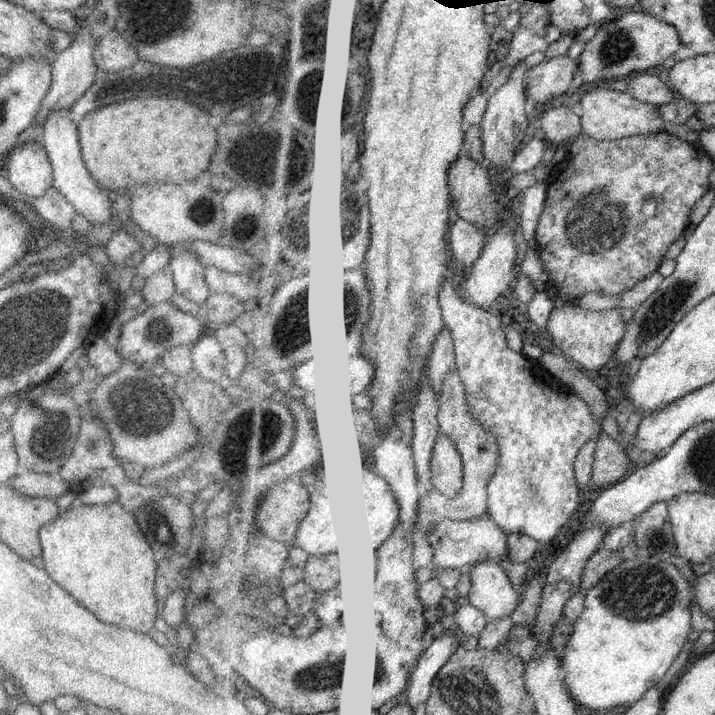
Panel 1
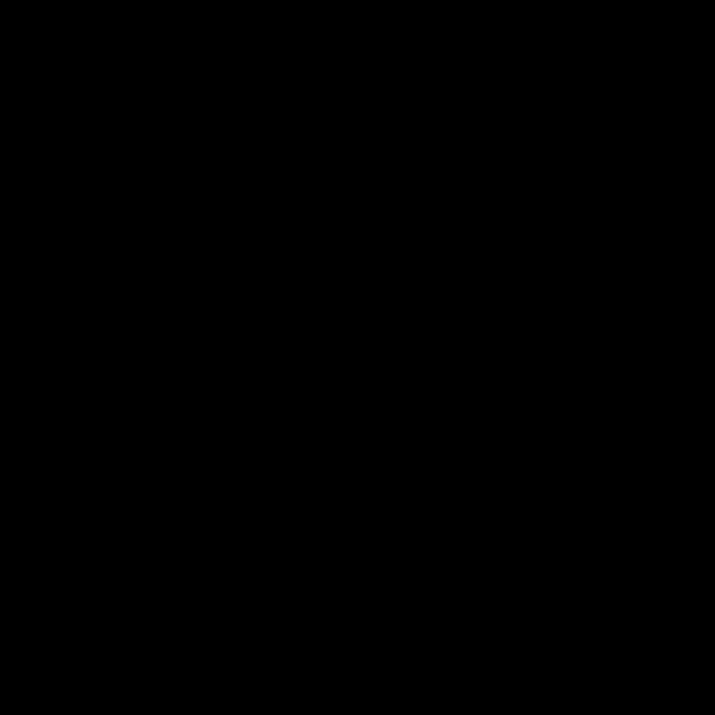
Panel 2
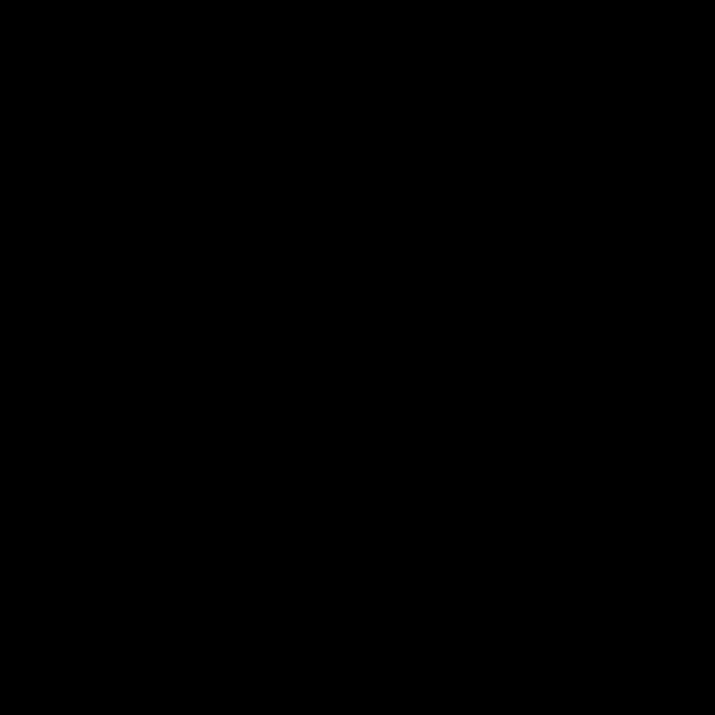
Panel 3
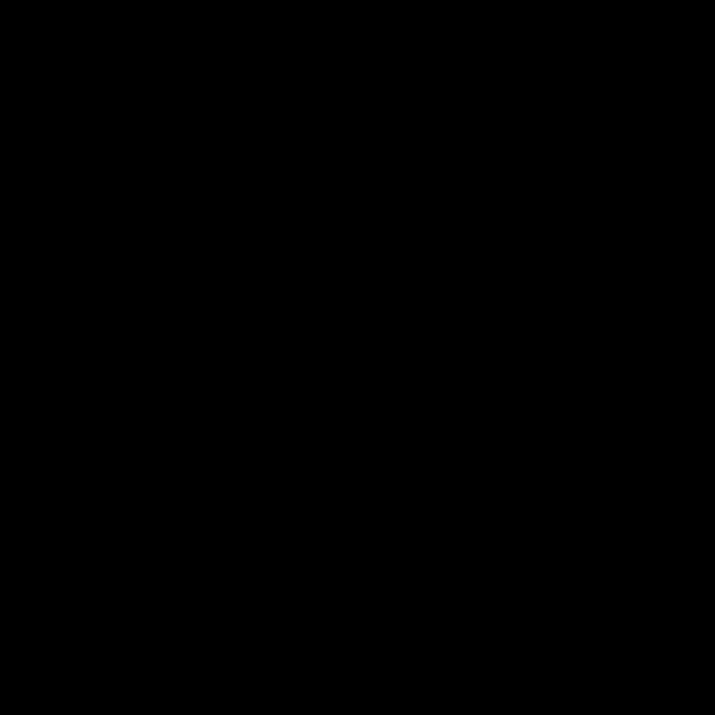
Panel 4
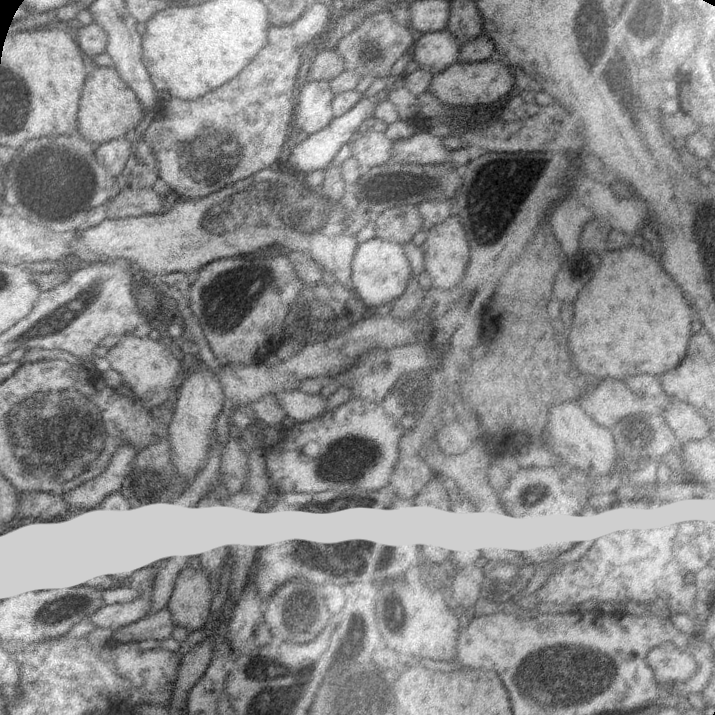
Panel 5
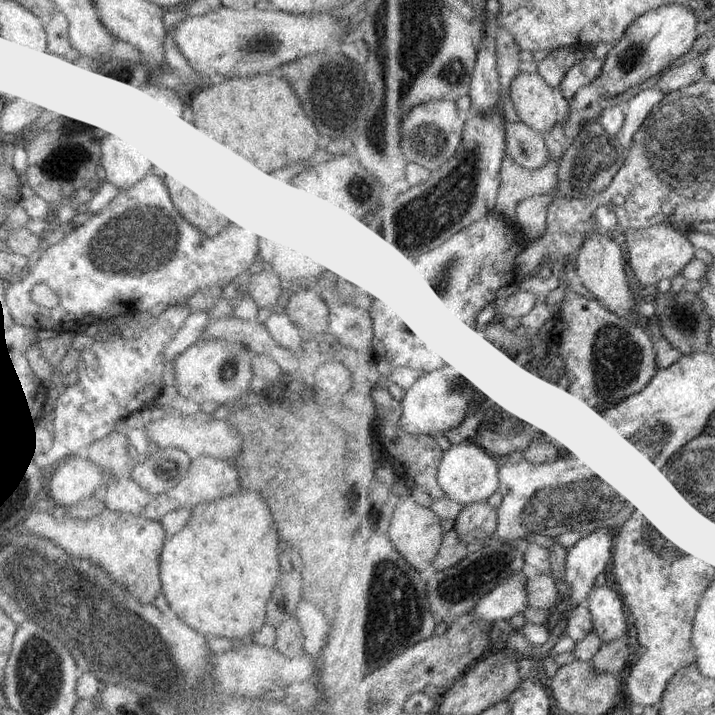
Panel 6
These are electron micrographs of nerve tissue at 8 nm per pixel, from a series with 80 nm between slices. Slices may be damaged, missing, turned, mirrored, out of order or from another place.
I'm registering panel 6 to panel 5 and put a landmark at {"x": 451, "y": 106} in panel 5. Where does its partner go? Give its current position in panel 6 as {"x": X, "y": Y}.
{"x": 480, "y": 664}

